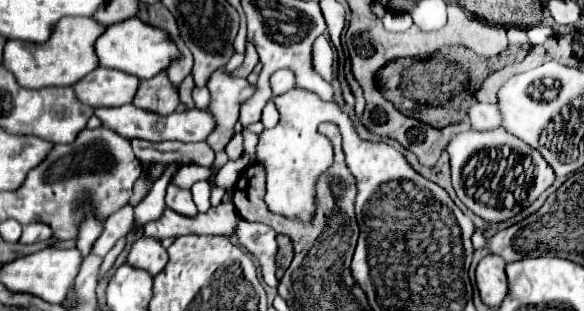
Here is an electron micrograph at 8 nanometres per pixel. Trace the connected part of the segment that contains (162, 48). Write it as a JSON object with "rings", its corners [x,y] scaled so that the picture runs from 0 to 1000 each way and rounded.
{"rings":[[[219,58],[182,90],[182,103],[164,129],[164,180],[171,193],[171,212],[199,219],[216,238],[229,238],[243,257],[253,257],[274,232],[284,232],[291,206],[308,186],[308,161],[288,116],[288,103],[253,71],[243,71],[240,58]]]}

